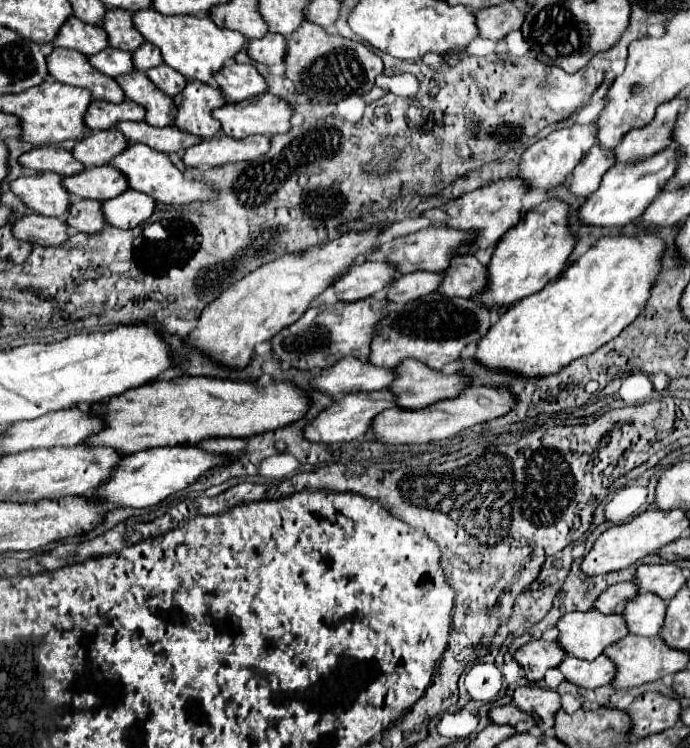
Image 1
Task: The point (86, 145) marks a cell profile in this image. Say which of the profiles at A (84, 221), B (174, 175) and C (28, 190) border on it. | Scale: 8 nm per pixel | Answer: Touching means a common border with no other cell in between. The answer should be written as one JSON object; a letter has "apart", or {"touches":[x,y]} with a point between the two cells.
{"A":"apart","B":{"touches":[118,153]},"C":"apart"}

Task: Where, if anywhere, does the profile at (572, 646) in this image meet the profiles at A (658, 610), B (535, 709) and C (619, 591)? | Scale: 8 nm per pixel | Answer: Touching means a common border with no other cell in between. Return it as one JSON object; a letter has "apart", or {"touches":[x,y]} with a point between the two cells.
{"A":{"touches":[624,623]},"B":"apart","C":{"touches":[604,613]}}

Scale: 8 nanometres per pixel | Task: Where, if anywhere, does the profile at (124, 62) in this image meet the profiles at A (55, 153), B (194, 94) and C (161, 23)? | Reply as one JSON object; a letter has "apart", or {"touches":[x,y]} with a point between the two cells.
{"A":"apart","B":"apart","C":"apart"}

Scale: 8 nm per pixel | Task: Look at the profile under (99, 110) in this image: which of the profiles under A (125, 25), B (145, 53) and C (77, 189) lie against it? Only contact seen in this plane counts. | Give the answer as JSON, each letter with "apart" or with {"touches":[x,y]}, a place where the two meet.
{"A":"apart","B":"apart","C":"apart"}

